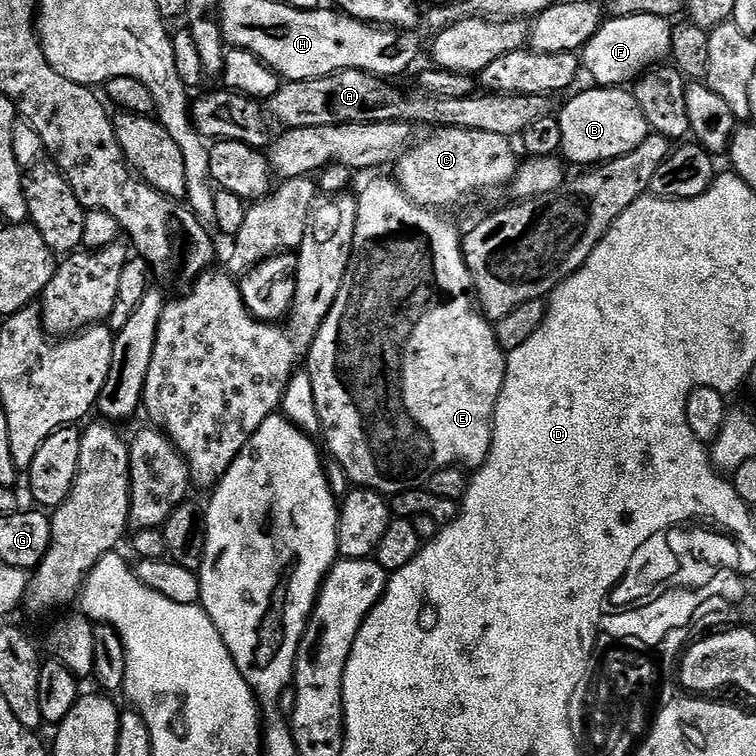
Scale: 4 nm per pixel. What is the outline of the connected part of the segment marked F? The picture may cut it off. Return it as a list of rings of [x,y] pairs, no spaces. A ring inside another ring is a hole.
[[[617,16],[605,19],[582,49],[582,64],[602,88],[628,86],[649,68],[669,59],[672,50],[672,24],[653,16]]]

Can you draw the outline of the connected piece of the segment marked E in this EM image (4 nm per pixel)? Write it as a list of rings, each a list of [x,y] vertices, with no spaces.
[[[388,178],[388,180],[372,180],[372,181],[370,181],[370,182],[369,182],[369,184],[368,184],[368,185],[366,185],[366,186],[365,186],[365,188],[364,188],[364,189],[362,189],[362,190],[361,190],[361,192],[358,192],[358,199],[357,199],[357,202],[356,202],[356,233],[355,233],[355,234],[354,234],[354,246],[353,246],[353,247],[352,247],[352,263],[351,263],[351,268],[350,268],[350,279],[349,279],[349,280],[348,280],[348,281],[347,281],[347,282],[345,282],[345,284],[343,284],[343,285],[342,285],[342,287],[340,287],[340,293],[339,293],[339,294],[338,294],[338,298],[337,298],[337,299],[336,299],[336,301],[335,301],[335,302],[334,302],[334,306],[333,306],[333,307],[332,307],[332,309],[331,309],[331,310],[330,310],[330,314],[329,314],[329,315],[328,315],[328,317],[327,317],[327,318],[326,318],[326,319],[324,319],[324,321],[323,321],[323,322],[322,322],[322,326],[321,326],[321,327],[320,327],[320,329],[319,329],[319,330],[318,330],[318,334],[317,334],[317,335],[316,335],[316,337],[315,337],[315,338],[314,338],[314,342],[313,342],[313,343],[312,343],[312,349],[310,349],[310,350],[309,350],[309,352],[308,352],[308,355],[307,355],[307,357],[306,357],[306,363],[308,363],[308,365],[306,365],[306,371],[307,371],[307,373],[308,373],[308,377],[310,377],[310,378],[311,378],[311,379],[312,379],[312,381],[313,381],[313,382],[314,382],[314,406],[318,406],[318,418],[319,418],[319,419],[320,419],[320,426],[319,426],[319,431],[320,431],[320,432],[321,432],[321,433],[323,433],[323,432],[324,432],[324,444],[325,444],[325,445],[324,445],[324,444],[323,444],[323,447],[324,447],[324,448],[325,448],[325,449],[326,449],[326,452],[327,452],[327,448],[326,448],[326,447],[328,447],[328,452],[329,452],[329,454],[330,454],[330,455],[332,455],[332,457],[331,457],[331,459],[332,459],[332,460],[333,460],[333,461],[335,461],[335,463],[337,463],[337,464],[339,464],[339,466],[340,466],[340,469],[342,469],[342,471],[344,471],[344,472],[345,472],[345,474],[347,474],[347,475],[348,475],[348,478],[349,478],[349,481],[351,481],[351,483],[352,483],[352,484],[353,484],[353,485],[356,485],[356,486],[359,486],[359,487],[361,487],[361,488],[373,488],[373,489],[374,489],[374,490],[375,490],[375,491],[376,491],[376,492],[382,492],[382,493],[385,493],[385,494],[395,494],[395,493],[397,493],[397,492],[407,492],[407,491],[408,491],[408,489],[410,489],[410,488],[415,488],[415,487],[417,487],[417,486],[420,486],[420,485],[423,485],[423,484],[424,484],[424,483],[425,483],[425,481],[427,481],[427,479],[428,479],[428,477],[429,477],[429,476],[433,476],[433,474],[435,474],[435,472],[437,472],[437,471],[438,471],[438,470],[442,470],[442,469],[443,469],[443,468],[451,468],[451,467],[453,467],[453,466],[463,466],[463,467],[464,467],[464,468],[465,468],[465,469],[468,469],[468,470],[475,470],[475,469],[477,469],[477,468],[479,468],[479,467],[480,467],[480,465],[481,465],[481,464],[483,464],[483,463],[484,463],[484,460],[485,460],[485,458],[487,458],[487,456],[488,456],[488,451],[490,451],[490,449],[491,449],[491,448],[492,448],[492,419],[493,419],[493,418],[494,418],[494,410],[495,410],[495,409],[496,409],[496,407],[497,407],[497,406],[498,406],[498,394],[502,394],[502,386],[503,386],[503,385],[504,385],[504,379],[505,379],[505,378],[506,378],[506,366],[507,366],[507,365],[508,365],[508,362],[507,362],[507,359],[506,359],[506,353],[505,353],[505,351],[504,351],[504,349],[503,349],[503,348],[501,348],[501,346],[500,346],[500,344],[499,344],[499,342],[498,342],[498,341],[496,341],[496,330],[495,330],[495,327],[493,327],[493,325],[492,325],[492,324],[491,324],[491,323],[490,323],[490,321],[489,321],[489,319],[488,319],[488,317],[487,317],[487,316],[485,316],[485,315],[484,315],[484,313],[483,313],[483,312],[481,312],[481,311],[480,311],[480,309],[479,309],[479,307],[478,307],[478,301],[477,301],[477,299],[476,299],[476,297],[475,297],[475,295],[474,295],[474,289],[473,289],[473,287],[472,287],[472,275],[471,275],[471,274],[470,274],[470,270],[469,270],[469,269],[468,269],[468,267],[467,267],[467,266],[466,266],[466,262],[465,262],[465,261],[464,261],[464,245],[463,245],[463,243],[462,243],[462,236],[461,236],[461,233],[460,233],[460,232],[459,232],[459,231],[458,231],[458,232],[457,232],[457,233],[456,233],[456,228],[455,228],[455,226],[454,226],[454,225],[452,225],[452,224],[451,224],[451,222],[450,222],[450,221],[448,221],[448,220],[443,220],[443,218],[442,218],[442,217],[440,217],[440,216],[439,216],[439,214],[441,214],[441,213],[440,213],[440,212],[439,212],[439,211],[436,211],[436,210],[433,210],[433,209],[432,209],[432,208],[431,208],[431,207],[424,207],[424,206],[422,206],[422,205],[416,205],[416,204],[415,204],[415,202],[414,202],[414,201],[411,201],[411,200],[410,200],[410,198],[408,198],[408,197],[407,197],[407,196],[406,196],[406,194],[405,194],[405,193],[404,193],[404,192],[403,192],[403,190],[402,190],[402,189],[401,189],[401,188],[400,188],[400,187],[399,187],[399,185],[398,185],[398,184],[397,184],[397,183],[396,183],[396,181],[395,181],[395,179],[392,179],[392,178]]]

